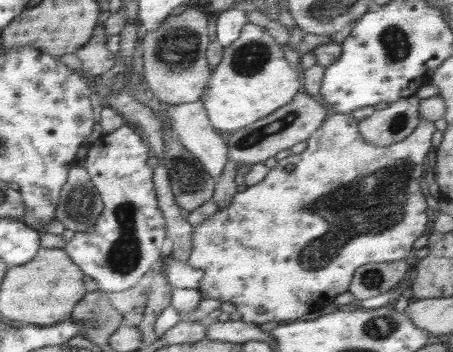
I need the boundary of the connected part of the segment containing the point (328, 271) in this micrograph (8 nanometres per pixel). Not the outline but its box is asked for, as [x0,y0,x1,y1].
[187,114,436,325]

